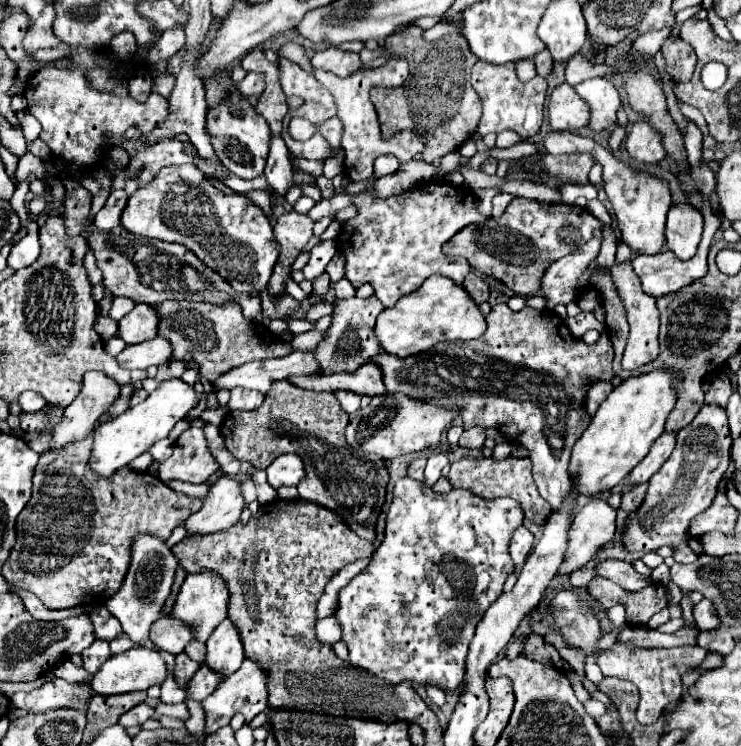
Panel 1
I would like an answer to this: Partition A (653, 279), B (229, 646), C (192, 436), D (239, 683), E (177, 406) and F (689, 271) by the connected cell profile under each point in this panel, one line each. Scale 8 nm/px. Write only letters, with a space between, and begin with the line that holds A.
A F
B
C
D
E

